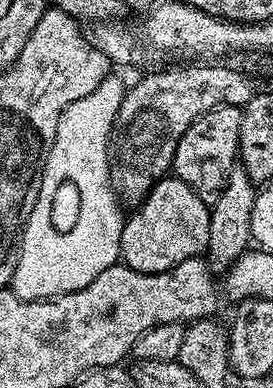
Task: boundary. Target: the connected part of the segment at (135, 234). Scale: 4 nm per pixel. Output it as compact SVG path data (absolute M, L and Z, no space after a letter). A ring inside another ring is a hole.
M164 177L153 185L143 202L124 218L117 248L122 262L141 273L172 271L181 261L200 258L207 250L211 208L185 181Z

